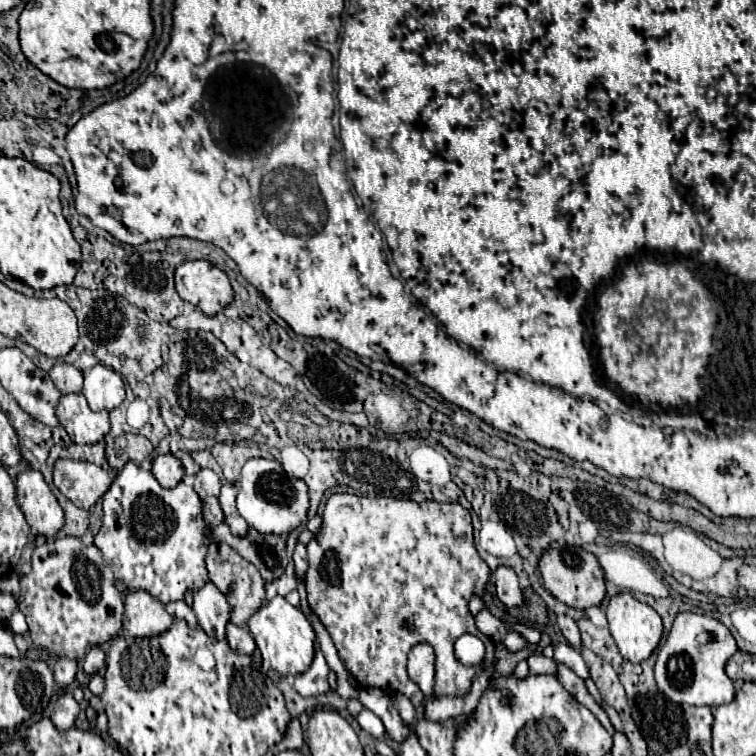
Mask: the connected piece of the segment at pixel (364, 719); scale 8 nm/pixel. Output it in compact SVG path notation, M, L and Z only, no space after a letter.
M362 709L362 713L358 715L358 723L364 731L370 731L374 737L382 737L384 735L384 725L378 717L372 717L372 711Z

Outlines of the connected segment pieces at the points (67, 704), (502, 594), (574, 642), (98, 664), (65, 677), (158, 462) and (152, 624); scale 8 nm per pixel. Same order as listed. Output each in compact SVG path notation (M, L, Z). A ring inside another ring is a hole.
M62 693L56 701L56 707L54 707L54 715L52 715L52 721L58 729L70 729L76 721L80 713L80 707L76 703L76 699L72 697L72 693Z
M498 567L494 571L496 577L496 595L506 607L518 607L522 603L522 591L518 585L518 577L510 567Z
M558 615L556 617L556 627L562 631L562 635L566 637L566 641L574 647L574 649L580 649L580 637L578 637L578 627L576 623L568 617L568 615Z
M92 647L88 651L88 655L84 657L84 671L88 675L94 675L98 673L100 669L104 669L104 659L106 659L106 653L100 649L100 647Z
M60 657L54 665L54 681L58 687L66 687L74 681L76 677L76 661L68 659L68 657Z
M166 453L166 455L158 455L152 461L152 473L162 487L174 487L184 477L184 467L174 455Z
M130 591L124 597L124 621L132 637L152 637L164 633L172 625L166 605L146 591Z

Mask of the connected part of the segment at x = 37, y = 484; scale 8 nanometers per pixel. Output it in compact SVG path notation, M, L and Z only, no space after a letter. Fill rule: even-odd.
M26 469L16 477L16 501L34 533L54 535L62 529L62 507L40 471Z

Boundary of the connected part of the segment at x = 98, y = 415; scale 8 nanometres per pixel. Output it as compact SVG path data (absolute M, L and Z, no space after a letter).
M80 393L62 395L56 405L56 417L78 445L98 443L110 429L108 411L92 411Z

